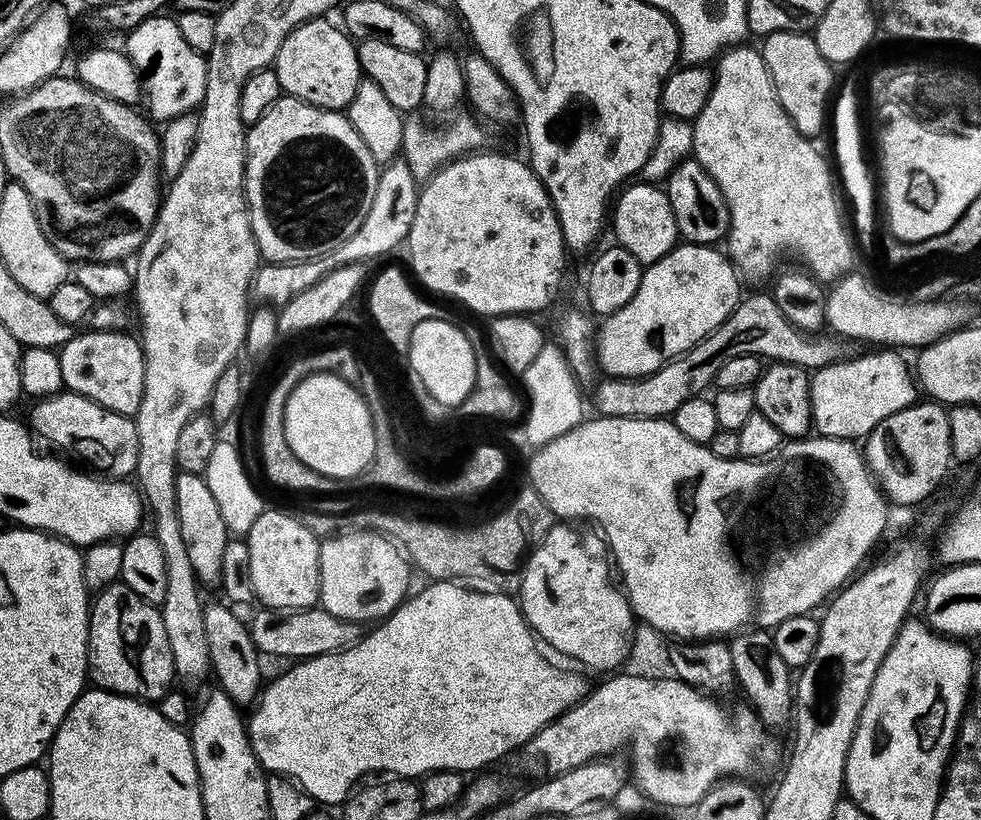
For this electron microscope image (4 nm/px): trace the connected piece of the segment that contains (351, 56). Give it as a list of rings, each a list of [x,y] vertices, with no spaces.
[[[328,18],[302,22],[282,42],[274,61],[280,91],[307,104],[333,110],[347,109],[348,103],[358,94],[362,79],[356,44],[339,23],[331,24]]]

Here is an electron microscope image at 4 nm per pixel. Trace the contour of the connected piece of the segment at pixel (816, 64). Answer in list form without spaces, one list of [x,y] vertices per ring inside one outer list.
[[[771,32],[763,37],[762,44],[766,70],[770,74],[776,97],[780,100],[784,113],[791,118],[803,136],[816,138],[816,135],[826,128],[826,113],[833,95],[833,65],[828,63],[822,50],[818,50],[815,35],[808,32]]]

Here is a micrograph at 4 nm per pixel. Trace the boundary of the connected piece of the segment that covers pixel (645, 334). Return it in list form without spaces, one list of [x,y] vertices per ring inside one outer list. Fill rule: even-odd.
[[[682,242],[667,252],[662,259],[654,264],[645,267],[642,276],[642,282],[639,283],[638,292],[634,294],[634,298],[630,298],[630,302],[626,302],[626,306],[622,306],[620,310],[614,310],[614,314],[603,317],[599,321],[598,327],[594,332],[594,360],[605,368],[607,375],[612,378],[635,378],[637,376],[649,376],[652,372],[656,372],[672,360],[676,356],[681,356],[684,352],[689,352],[695,344],[702,342],[710,335],[718,326],[722,326],[722,322],[726,322],[726,318],[733,312],[737,304],[742,299],[742,291],[740,292],[740,280],[738,270],[732,263],[731,259],[717,247],[711,245],[690,244]]]

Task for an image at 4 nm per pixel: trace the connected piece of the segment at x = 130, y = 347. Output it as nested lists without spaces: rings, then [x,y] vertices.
[[[87,330],[81,334],[73,334],[69,340],[59,349],[62,362],[62,382],[69,392],[77,392],[87,400],[94,401],[111,412],[117,412],[123,416],[135,417],[138,406],[142,406],[142,390],[146,378],[146,366],[144,365],[144,349],[141,341],[135,335],[127,336],[124,330],[114,332],[97,332]]]

